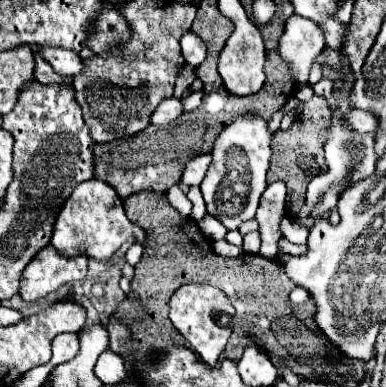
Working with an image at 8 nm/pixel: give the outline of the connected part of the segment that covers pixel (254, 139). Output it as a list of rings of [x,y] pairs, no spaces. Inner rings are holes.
[[[245,113],[237,117],[213,145],[213,161],[201,183],[201,193],[207,203],[207,213],[219,219],[227,229],[237,229],[243,221],[255,217],[261,193],[267,187],[265,173],[271,157],[271,135],[267,131],[267,119]],[[247,217],[247,219],[245,219]]]

